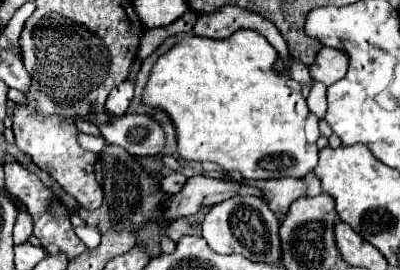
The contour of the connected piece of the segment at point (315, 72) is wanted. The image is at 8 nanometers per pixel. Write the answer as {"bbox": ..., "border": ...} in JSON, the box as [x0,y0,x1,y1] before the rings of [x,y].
{"bbox":[310,48,348,86],"border":[[[320,48],[320,54],[316,54],[316,58],[310,66],[310,76],[316,82],[330,86],[336,80],[344,78],[346,70],[348,70],[348,56],[342,50]]]}

